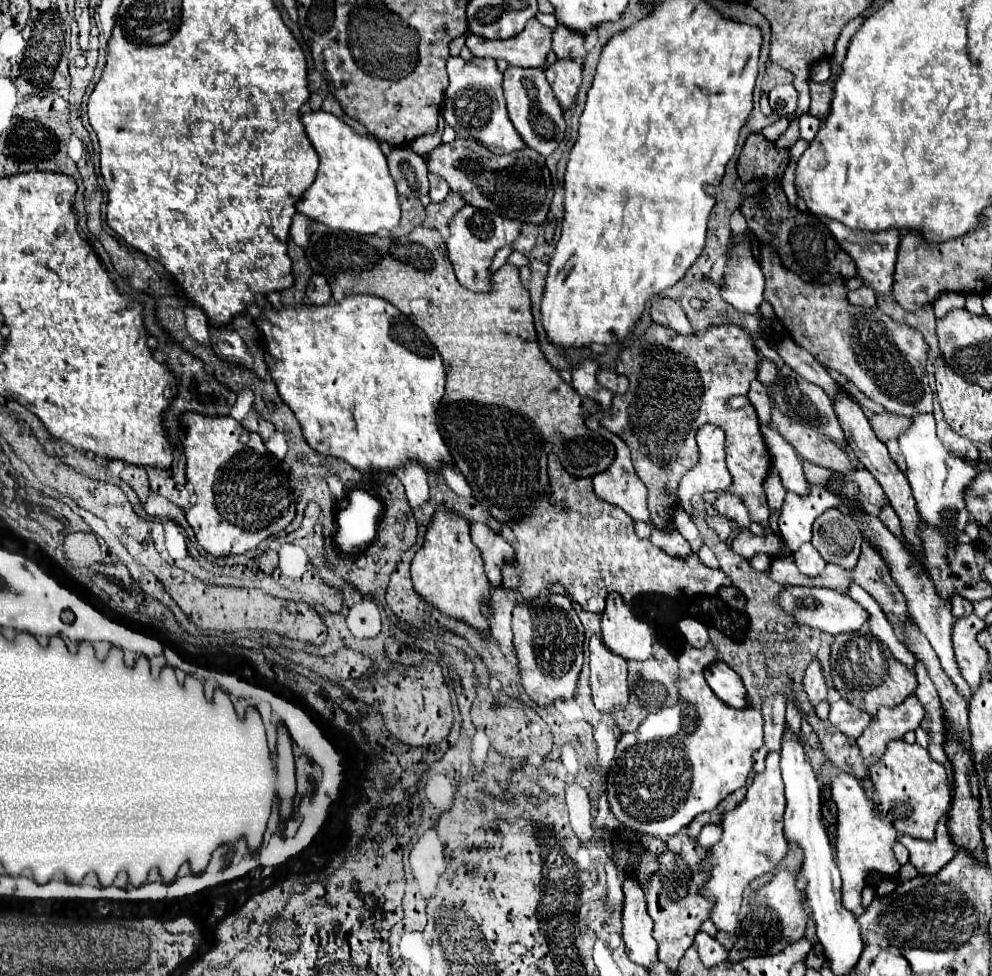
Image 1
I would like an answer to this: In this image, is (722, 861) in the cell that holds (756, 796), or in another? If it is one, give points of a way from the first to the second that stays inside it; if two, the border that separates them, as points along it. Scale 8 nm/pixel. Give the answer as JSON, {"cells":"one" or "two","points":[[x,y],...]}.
{"cells":"one","points":[[726,857]]}

